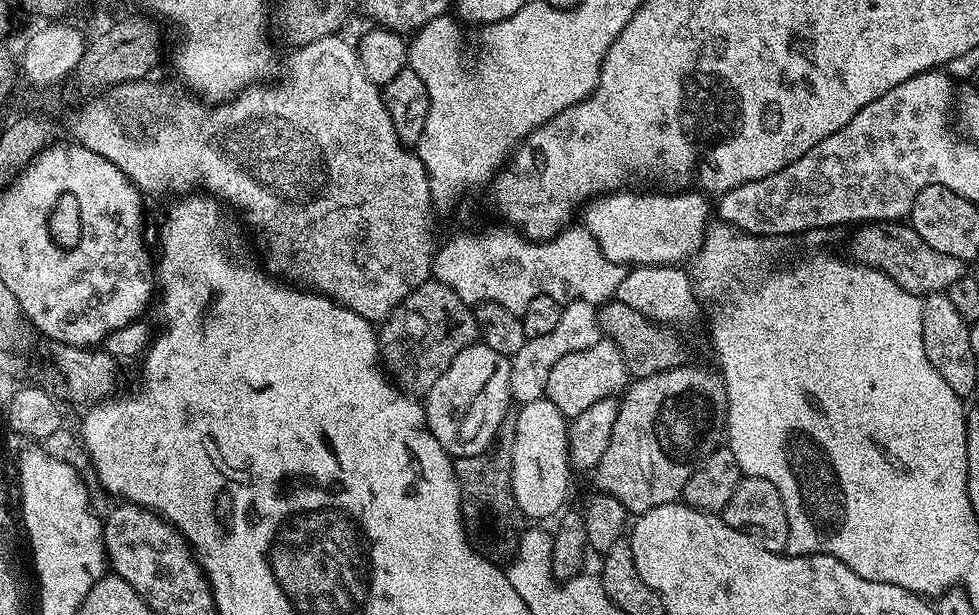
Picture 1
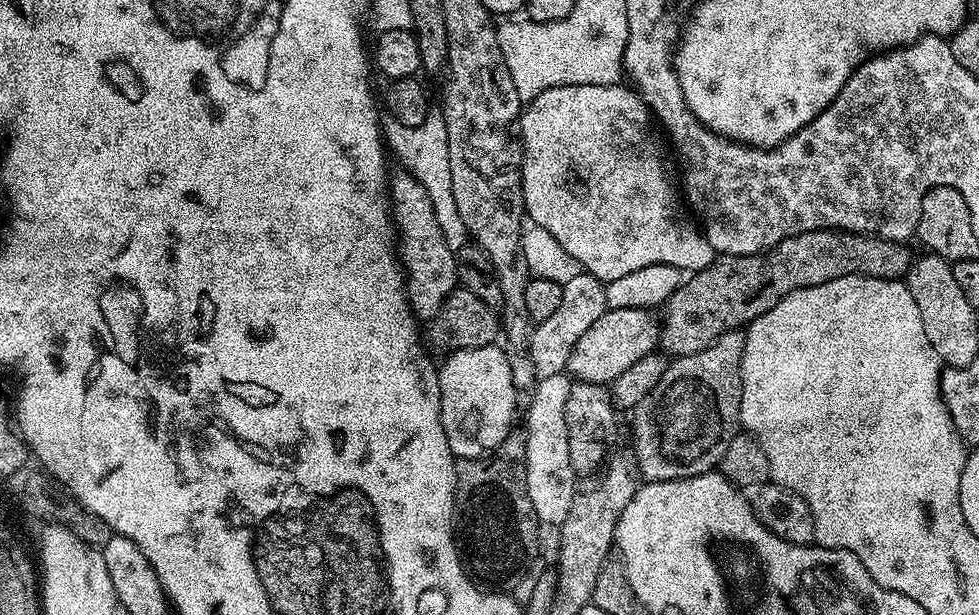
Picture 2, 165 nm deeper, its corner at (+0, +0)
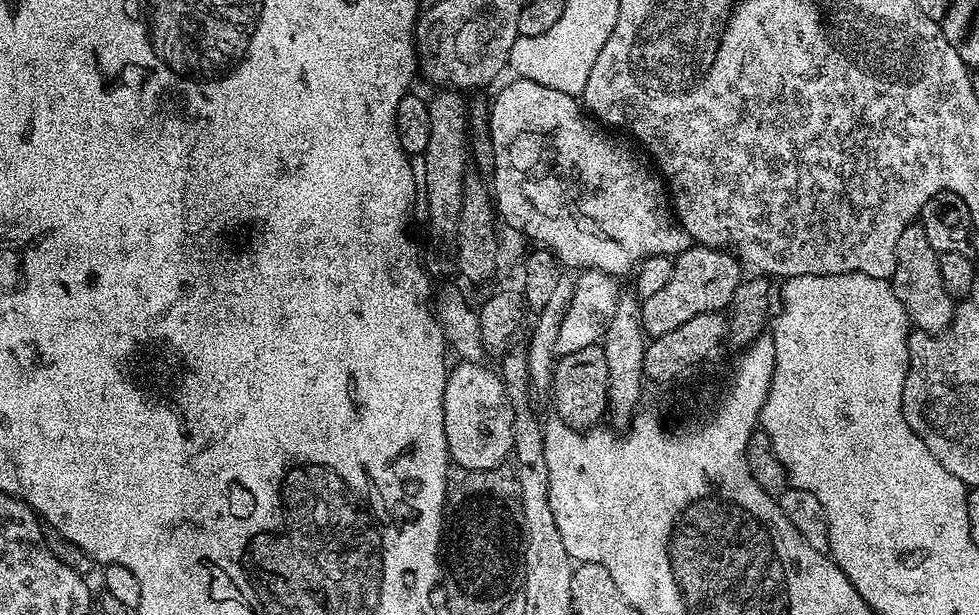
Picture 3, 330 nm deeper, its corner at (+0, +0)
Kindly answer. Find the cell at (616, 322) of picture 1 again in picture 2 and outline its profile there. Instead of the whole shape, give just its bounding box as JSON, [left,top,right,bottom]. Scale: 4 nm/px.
[659,228,914,358]

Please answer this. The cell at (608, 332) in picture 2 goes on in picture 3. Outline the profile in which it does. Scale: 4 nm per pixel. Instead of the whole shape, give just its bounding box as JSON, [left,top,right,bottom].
[640,246,742,337]

